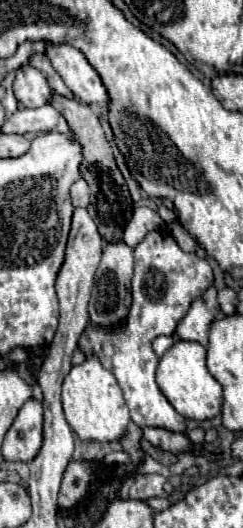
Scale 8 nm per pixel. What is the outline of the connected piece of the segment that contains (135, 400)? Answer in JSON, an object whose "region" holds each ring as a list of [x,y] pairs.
{"region":[[[151,230],[135,246],[135,274],[131,282],[133,302],[127,318],[113,328],[93,326],[91,322],[79,340],[79,348],[85,356],[97,356],[101,364],[115,374],[129,406],[131,420],[139,428],[157,426],[173,432],[185,432],[185,418],[175,412],[155,382],[159,358],[153,352],[151,342],[163,334],[171,336],[191,302],[201,296],[211,282],[213,270],[207,260],[201,260],[197,254],[183,252],[171,234]]]}

